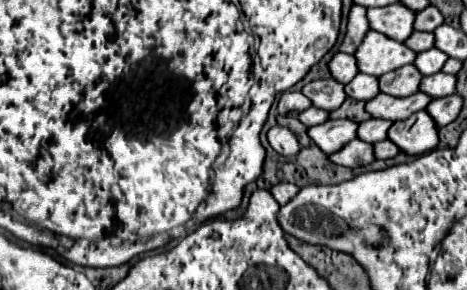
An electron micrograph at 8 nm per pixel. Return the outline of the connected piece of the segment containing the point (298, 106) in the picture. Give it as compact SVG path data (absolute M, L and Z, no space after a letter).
M284 92L278 102L278 112L280 114L300 114L308 110L312 102L302 94L302 92Z

